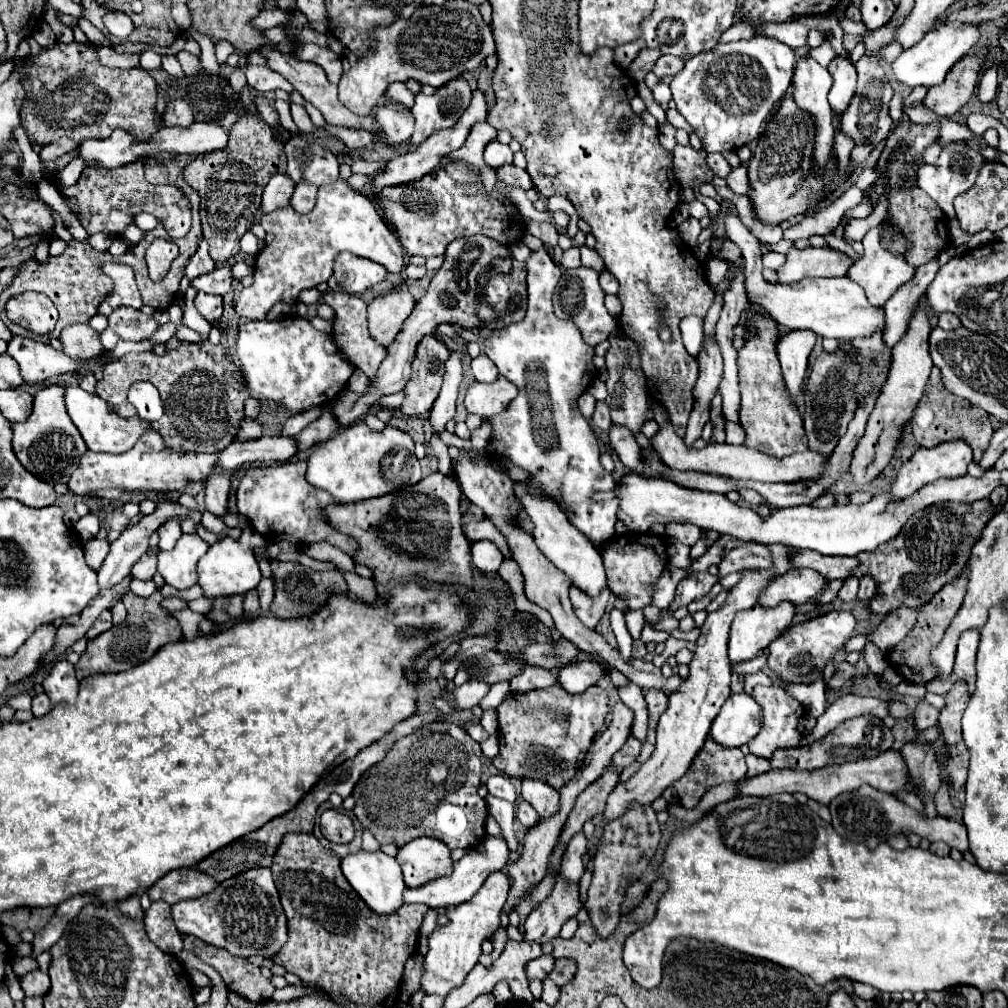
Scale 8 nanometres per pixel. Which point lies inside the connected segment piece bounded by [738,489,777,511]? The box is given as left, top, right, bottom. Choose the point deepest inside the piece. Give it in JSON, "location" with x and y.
{"location":[749,496]}

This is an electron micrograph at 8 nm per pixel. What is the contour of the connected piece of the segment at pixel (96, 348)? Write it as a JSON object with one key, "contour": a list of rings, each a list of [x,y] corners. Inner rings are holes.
{"contour":[[[69,325],[61,331],[63,351],[73,357],[75,361],[97,357],[103,351],[99,333],[89,325]]]}

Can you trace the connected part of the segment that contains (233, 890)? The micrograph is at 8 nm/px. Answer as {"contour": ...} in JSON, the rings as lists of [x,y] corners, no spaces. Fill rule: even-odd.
{"contour":[[[249,869],[213,889],[213,893],[173,905],[175,927],[237,957],[273,957],[287,941],[287,917],[279,901],[271,869]]]}

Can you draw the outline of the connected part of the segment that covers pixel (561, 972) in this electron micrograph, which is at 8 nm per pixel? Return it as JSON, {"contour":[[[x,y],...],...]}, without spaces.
{"contour":[[[557,959],[553,971],[549,973],[549,977],[555,981],[555,985],[561,987],[561,985],[565,985],[567,981],[573,979],[575,967],[577,967],[577,965],[573,965],[573,961],[569,961],[569,959]]]}

